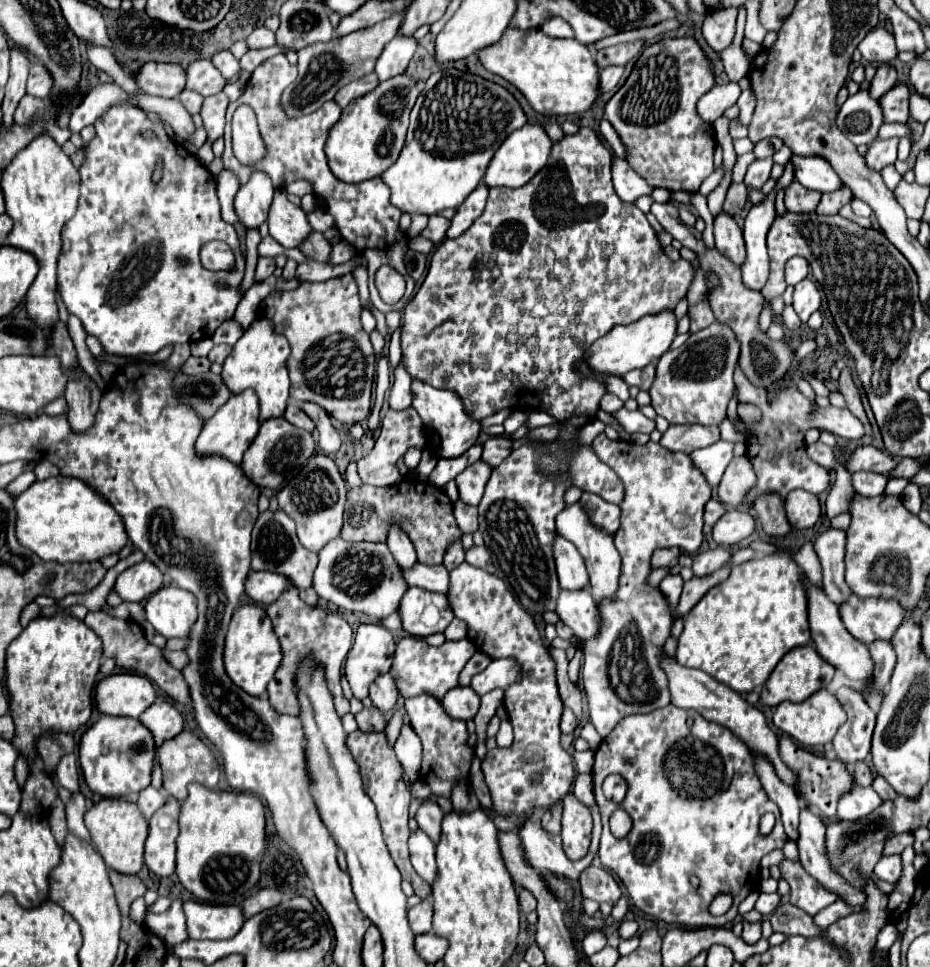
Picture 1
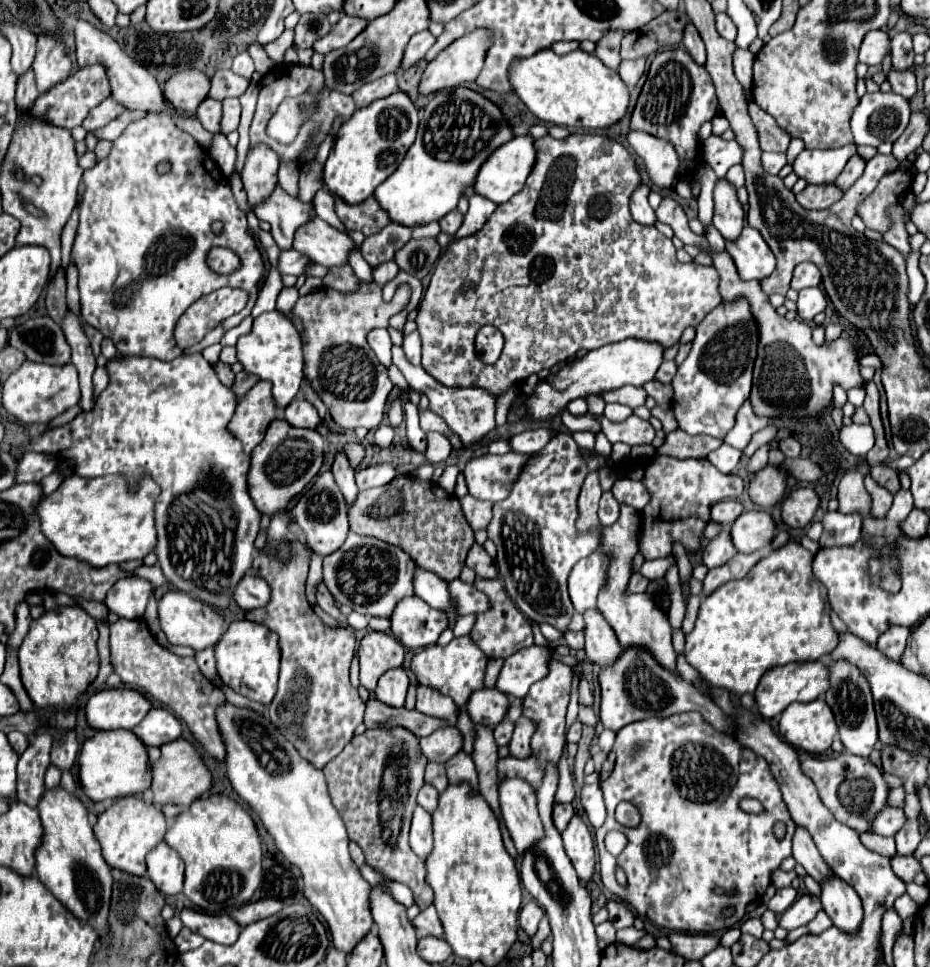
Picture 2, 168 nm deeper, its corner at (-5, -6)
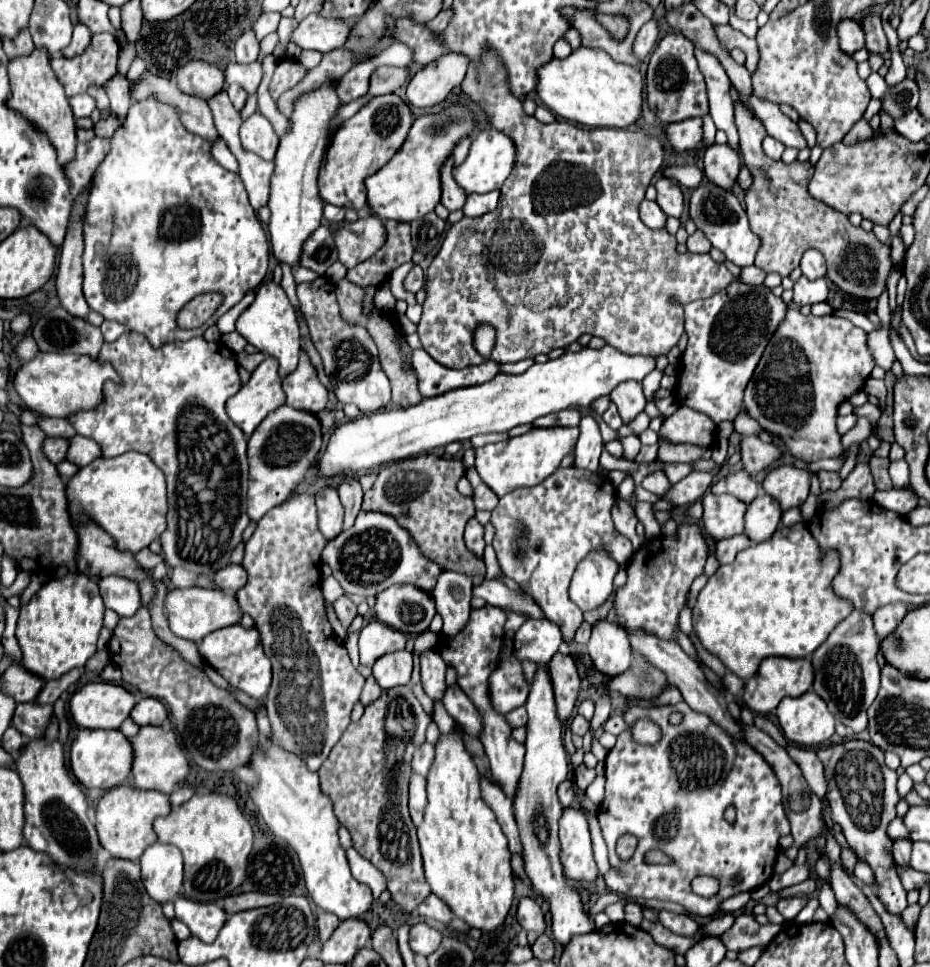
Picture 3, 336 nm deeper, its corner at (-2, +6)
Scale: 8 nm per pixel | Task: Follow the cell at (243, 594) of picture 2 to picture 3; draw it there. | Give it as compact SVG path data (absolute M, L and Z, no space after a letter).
M227 565L225 569L219 569L219 573L213 573L213 583L217 589L237 593L247 583L247 571L241 565Z

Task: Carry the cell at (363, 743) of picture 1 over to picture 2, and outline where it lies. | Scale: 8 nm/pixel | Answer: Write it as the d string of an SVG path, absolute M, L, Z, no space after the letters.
M378 727L352 737L342 753L322 769L332 805L344 819L348 837L362 847L366 863L384 871L392 881L408 885L420 909L426 909L434 901L434 891L426 883L424 861L408 845L408 831L418 789L424 785L426 763L418 739L410 731L402 727Z

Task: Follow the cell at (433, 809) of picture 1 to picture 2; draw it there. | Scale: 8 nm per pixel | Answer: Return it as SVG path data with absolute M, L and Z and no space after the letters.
M424 783L424 787L420 789L416 801L418 801L418 805L422 805L428 813L434 813L434 809L438 807L438 791L436 791L432 785Z

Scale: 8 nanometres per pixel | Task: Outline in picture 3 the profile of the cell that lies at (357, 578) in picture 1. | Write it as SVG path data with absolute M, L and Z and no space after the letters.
M361 511L349 531L343 531L327 543L323 549L323 561L329 563L333 577L341 587L357 597L375 597L397 583L409 583L431 593L435 577L445 571L441 565L435 565L435 561L419 553L419 545L411 541L411 535L395 521L395 517L379 511Z

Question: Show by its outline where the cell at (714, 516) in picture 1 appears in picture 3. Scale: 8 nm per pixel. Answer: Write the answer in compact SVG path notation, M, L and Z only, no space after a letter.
M739 469L739 471L715 481L713 487L711 487L711 493L715 493L715 495L731 493L741 501L751 503L757 497L759 489L757 489L757 483L753 481L753 477L745 469Z

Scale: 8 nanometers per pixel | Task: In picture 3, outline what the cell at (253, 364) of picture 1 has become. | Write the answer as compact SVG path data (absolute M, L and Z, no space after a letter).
M269 281L269 283L261 283L257 287L255 293L255 301L251 303L251 307L247 307L247 311L241 313L241 317L237 319L237 331L251 343L255 345L259 351L277 357L279 359L279 375L287 377L295 367L297 367L297 359L299 359L299 325L297 325L297 315L293 305L289 303L285 291L281 285Z

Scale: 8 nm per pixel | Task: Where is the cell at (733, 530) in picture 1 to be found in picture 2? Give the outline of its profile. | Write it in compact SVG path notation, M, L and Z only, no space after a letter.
M762 509L744 511L732 525L730 537L738 553L752 553L768 547L774 537L774 521Z

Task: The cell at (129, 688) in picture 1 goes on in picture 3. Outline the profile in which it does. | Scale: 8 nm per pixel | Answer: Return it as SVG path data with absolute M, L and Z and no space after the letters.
M93 681L83 685L69 701L75 725L85 729L117 729L135 707L135 697L121 685Z

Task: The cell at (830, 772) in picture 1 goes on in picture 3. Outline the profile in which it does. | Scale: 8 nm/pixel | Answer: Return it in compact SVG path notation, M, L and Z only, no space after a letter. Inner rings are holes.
M851 739L841 745L825 747L817 751L827 777L827 797L833 809L833 821L841 825L841 831L855 851L859 861L865 861L875 875L877 897L891 915L899 915L907 907L907 891L903 889L899 875L895 873L895 861L891 857L893 839L887 835L889 823L895 819L895 805L899 801L897 795L897 773L889 769L883 761L883 751L871 741ZM837 763L839 763L839 779L837 779Z

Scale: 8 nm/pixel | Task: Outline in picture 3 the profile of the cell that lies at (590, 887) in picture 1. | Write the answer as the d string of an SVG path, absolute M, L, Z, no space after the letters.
M627 903L627 907L625 907L625 921L631 923L631 925L635 925L635 927L639 927L641 921L643 921L643 909L641 909L641 905Z

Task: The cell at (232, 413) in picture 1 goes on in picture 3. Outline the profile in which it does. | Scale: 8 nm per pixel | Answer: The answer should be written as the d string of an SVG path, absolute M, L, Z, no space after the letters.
M265 357L265 361L251 373L249 383L227 401L227 413L243 429L245 437L249 437L271 411L285 405L277 369L279 363L275 357Z

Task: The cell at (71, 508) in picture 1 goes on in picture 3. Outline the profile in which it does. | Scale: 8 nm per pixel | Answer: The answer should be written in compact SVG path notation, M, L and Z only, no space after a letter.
M123 453L115 459L99 457L93 463L79 469L75 477L67 481L69 515L73 523L85 523L93 519L103 527L117 543L117 549L129 549L137 553L149 547L151 541L167 527L167 483L163 471L159 471L145 453Z

